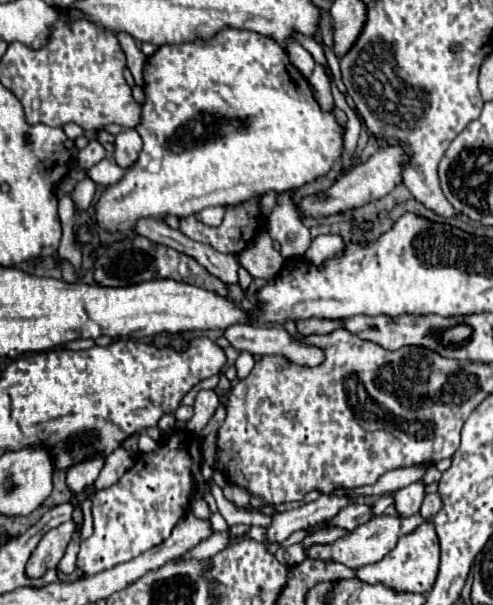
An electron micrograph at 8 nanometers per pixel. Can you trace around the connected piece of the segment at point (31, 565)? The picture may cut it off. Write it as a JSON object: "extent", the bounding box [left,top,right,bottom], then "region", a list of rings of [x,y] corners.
{"extent":[26,520,74,578],"region":[[[72,520],[46,532],[26,564],[26,576],[28,578],[42,578],[46,570],[56,568],[66,552],[66,546],[68,546],[72,534],[74,534]]]}

